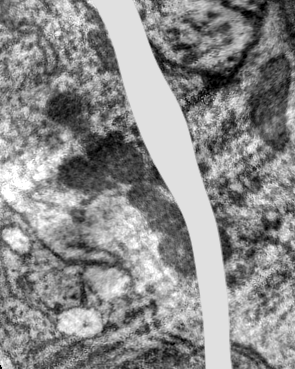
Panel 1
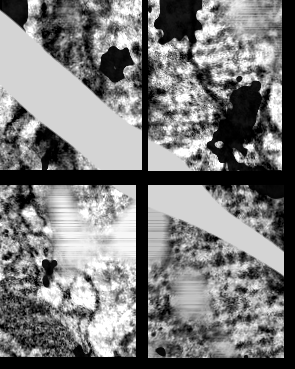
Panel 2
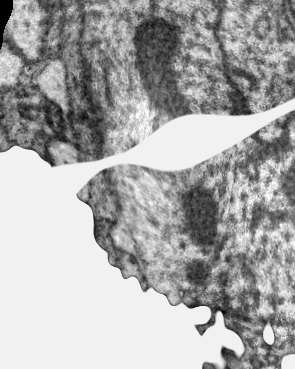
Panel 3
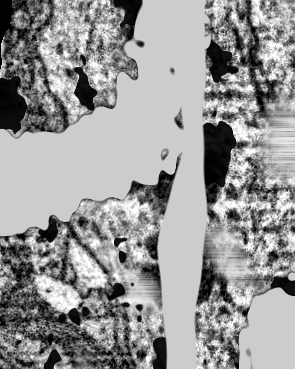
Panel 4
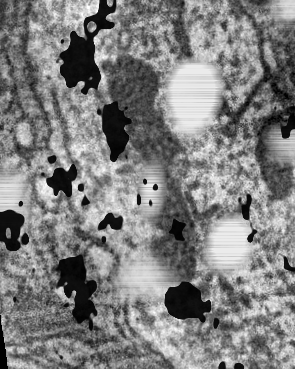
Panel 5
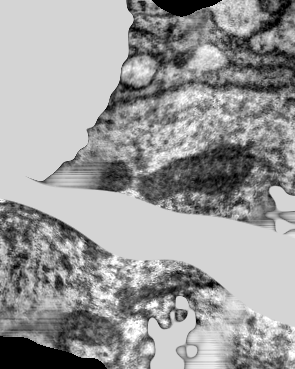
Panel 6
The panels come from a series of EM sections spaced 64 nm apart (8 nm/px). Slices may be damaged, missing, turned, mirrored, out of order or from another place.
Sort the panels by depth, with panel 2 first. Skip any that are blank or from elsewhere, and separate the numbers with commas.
2, 3, 6, 5, 1, 4

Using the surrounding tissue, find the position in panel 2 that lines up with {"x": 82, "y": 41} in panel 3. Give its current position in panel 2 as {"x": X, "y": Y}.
{"x": 81, "y": 58}

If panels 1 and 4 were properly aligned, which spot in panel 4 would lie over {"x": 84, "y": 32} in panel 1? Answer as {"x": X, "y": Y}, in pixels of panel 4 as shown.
{"x": 234, "y": 47}

